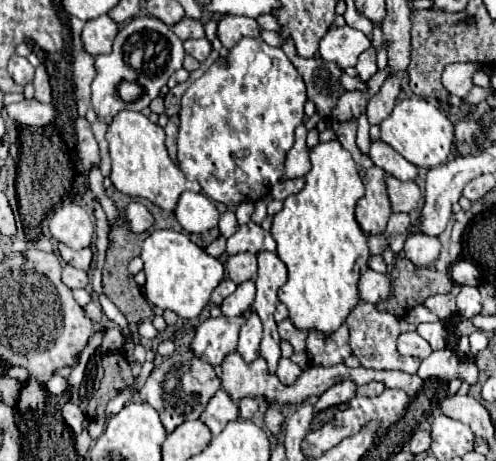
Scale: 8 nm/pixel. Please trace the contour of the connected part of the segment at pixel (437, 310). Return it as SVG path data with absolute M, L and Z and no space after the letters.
M433 294L423 302L433 314L437 314L441 320L447 318L451 312L457 310L455 306L455 296L453 294Z

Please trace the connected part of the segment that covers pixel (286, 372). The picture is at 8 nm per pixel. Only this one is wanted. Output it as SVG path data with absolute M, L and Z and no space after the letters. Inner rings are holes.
M281 358L279 364L277 364L275 374L283 384L293 384L301 376L301 368L295 362L291 362L289 358Z

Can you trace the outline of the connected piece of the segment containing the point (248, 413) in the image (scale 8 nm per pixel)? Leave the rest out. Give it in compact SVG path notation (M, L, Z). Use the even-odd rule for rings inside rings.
M241 398L239 402L239 418L253 418L257 412L257 398Z

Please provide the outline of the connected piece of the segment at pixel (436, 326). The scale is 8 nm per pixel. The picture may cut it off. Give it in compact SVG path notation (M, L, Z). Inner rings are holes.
M441 320L431 324L419 324L417 332L431 344L433 350L443 350L447 346L447 330Z

